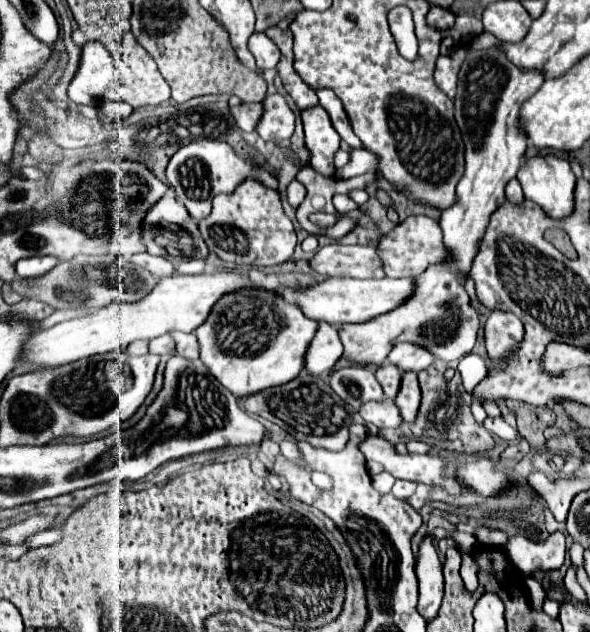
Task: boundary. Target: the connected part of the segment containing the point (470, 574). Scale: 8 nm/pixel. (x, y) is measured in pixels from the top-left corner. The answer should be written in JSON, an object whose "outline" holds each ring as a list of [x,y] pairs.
{"outline":[[[461,551],[461,566],[459,569],[459,573],[461,575],[461,579],[463,580],[465,589],[467,591],[473,592],[477,589],[477,565],[475,565],[475,561],[471,559],[471,555],[465,551]]]}

